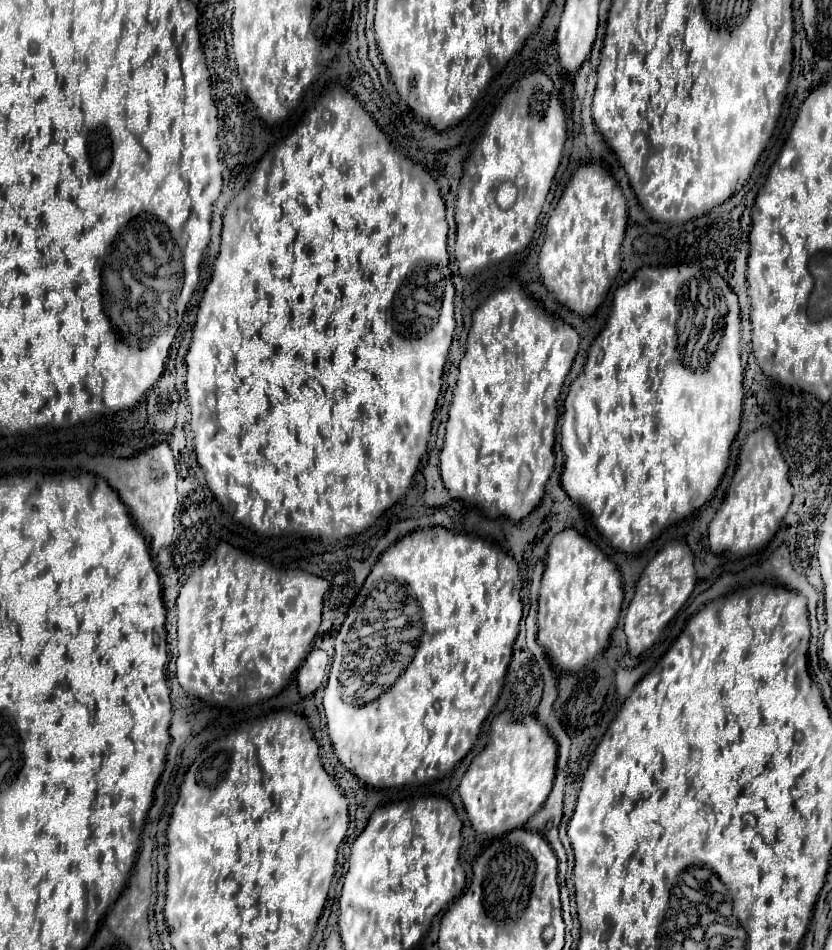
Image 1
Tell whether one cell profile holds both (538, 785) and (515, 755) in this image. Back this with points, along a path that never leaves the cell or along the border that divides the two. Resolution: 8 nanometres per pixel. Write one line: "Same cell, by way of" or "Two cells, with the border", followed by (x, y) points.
Same cell, by way of (529, 785)

